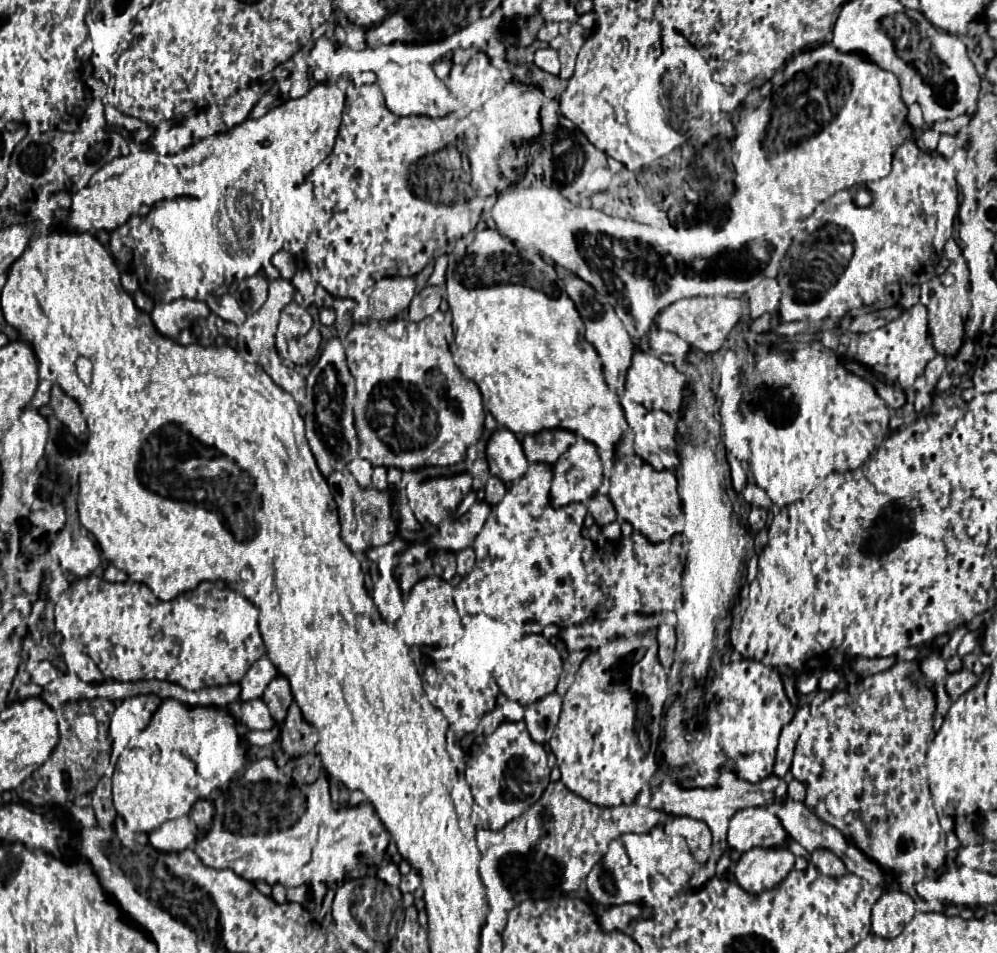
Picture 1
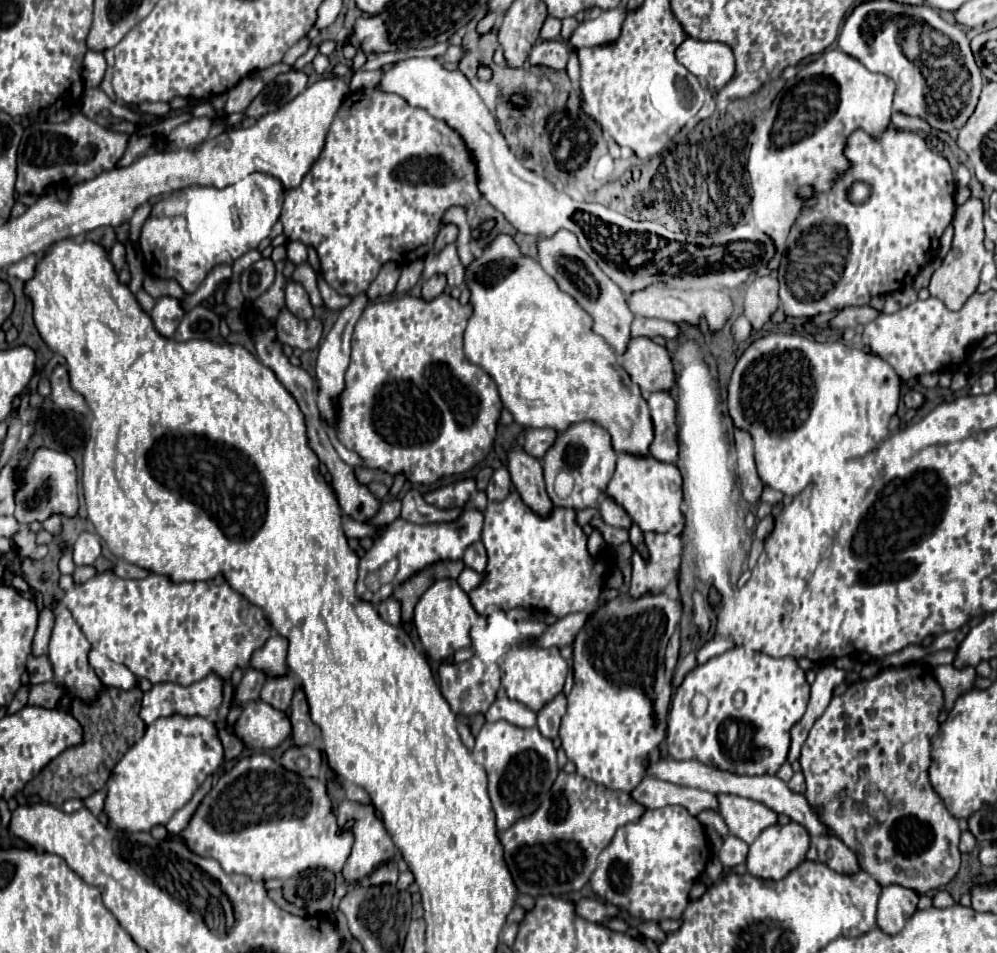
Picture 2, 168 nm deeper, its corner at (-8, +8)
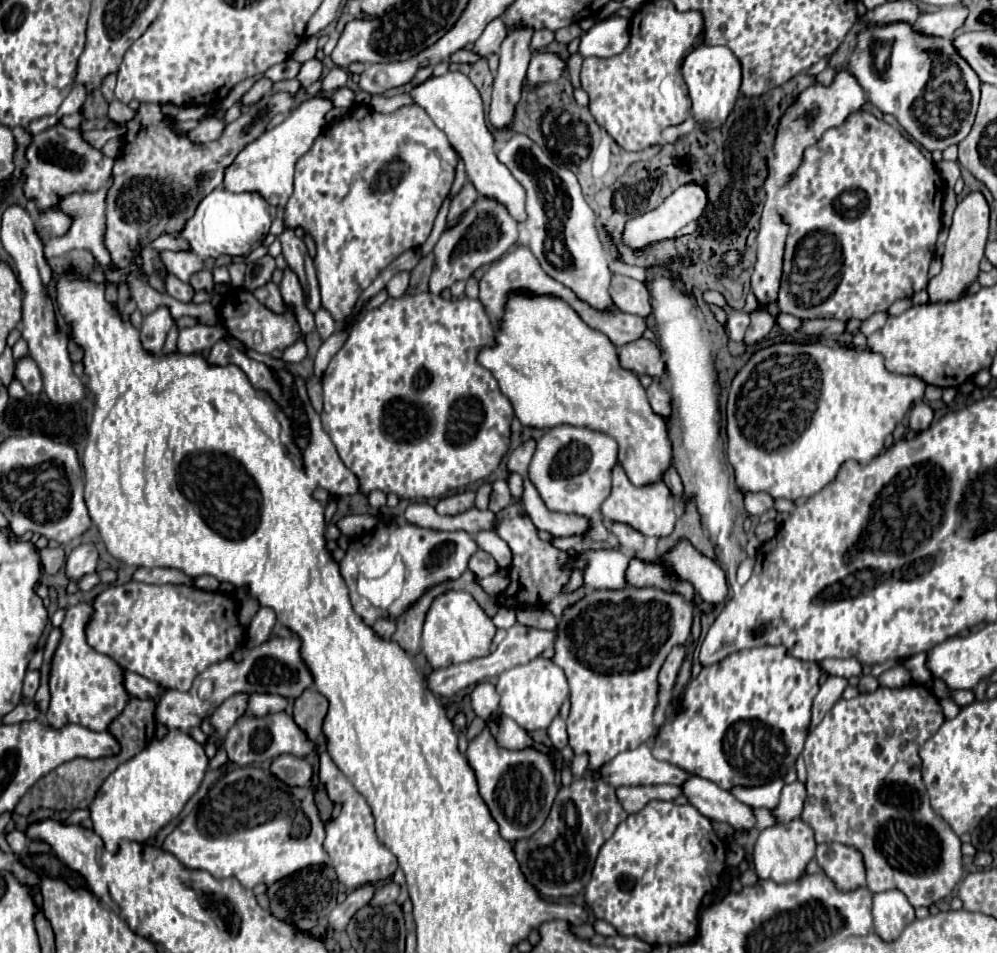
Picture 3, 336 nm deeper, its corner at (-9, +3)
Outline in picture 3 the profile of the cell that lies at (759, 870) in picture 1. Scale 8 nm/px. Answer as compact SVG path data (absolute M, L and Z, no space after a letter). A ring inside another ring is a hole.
M795 818L789 824L771 826L759 834L755 842L755 872L759 878L773 880L777 884L793 882L805 872L805 866L813 856L815 856L813 830L801 818Z

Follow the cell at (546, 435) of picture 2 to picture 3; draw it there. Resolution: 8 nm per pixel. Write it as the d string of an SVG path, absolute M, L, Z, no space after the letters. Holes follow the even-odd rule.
M527 440L523 442L519 448L515 448L507 460L507 470L509 472L517 472L521 476L527 474L527 468L531 464L531 458L535 454L535 446L537 446L537 440Z

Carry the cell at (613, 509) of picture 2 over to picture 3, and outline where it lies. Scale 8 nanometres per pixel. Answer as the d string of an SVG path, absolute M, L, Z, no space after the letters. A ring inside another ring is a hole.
M613 522L613 524L609 524L609 528L617 536L623 552L635 554L635 552L641 552L643 550L645 536L641 536L641 532L633 530L633 528L629 528L627 524L621 524L621 522Z

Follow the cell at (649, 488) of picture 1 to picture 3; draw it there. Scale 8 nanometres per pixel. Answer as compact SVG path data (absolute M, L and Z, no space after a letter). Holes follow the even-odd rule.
M619 464L613 468L613 488L611 488L609 498L601 506L601 514L603 514L605 522L625 522L631 528L635 528L637 532L641 532L645 536L657 536L657 538L669 536L673 532L675 518L677 518L675 516L675 498L663 480L645 484L645 486L633 486L629 482L625 470Z

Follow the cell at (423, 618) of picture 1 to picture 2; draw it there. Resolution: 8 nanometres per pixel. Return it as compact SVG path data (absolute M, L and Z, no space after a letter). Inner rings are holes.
M440 579L436 581L418 601L414 611L414 625L418 629L420 641L424 645L426 655L432 661L444 661L452 657L458 649L470 647L470 629L482 627L486 621L482 615L478 615L468 599L468 595L460 589L458 581L454 579Z

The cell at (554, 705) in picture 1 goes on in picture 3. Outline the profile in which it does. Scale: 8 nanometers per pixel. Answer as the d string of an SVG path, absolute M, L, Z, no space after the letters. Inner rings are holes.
M561 716L553 718L551 726L547 728L547 734L549 734L549 738L557 750L567 746L567 730L565 730L565 720Z

